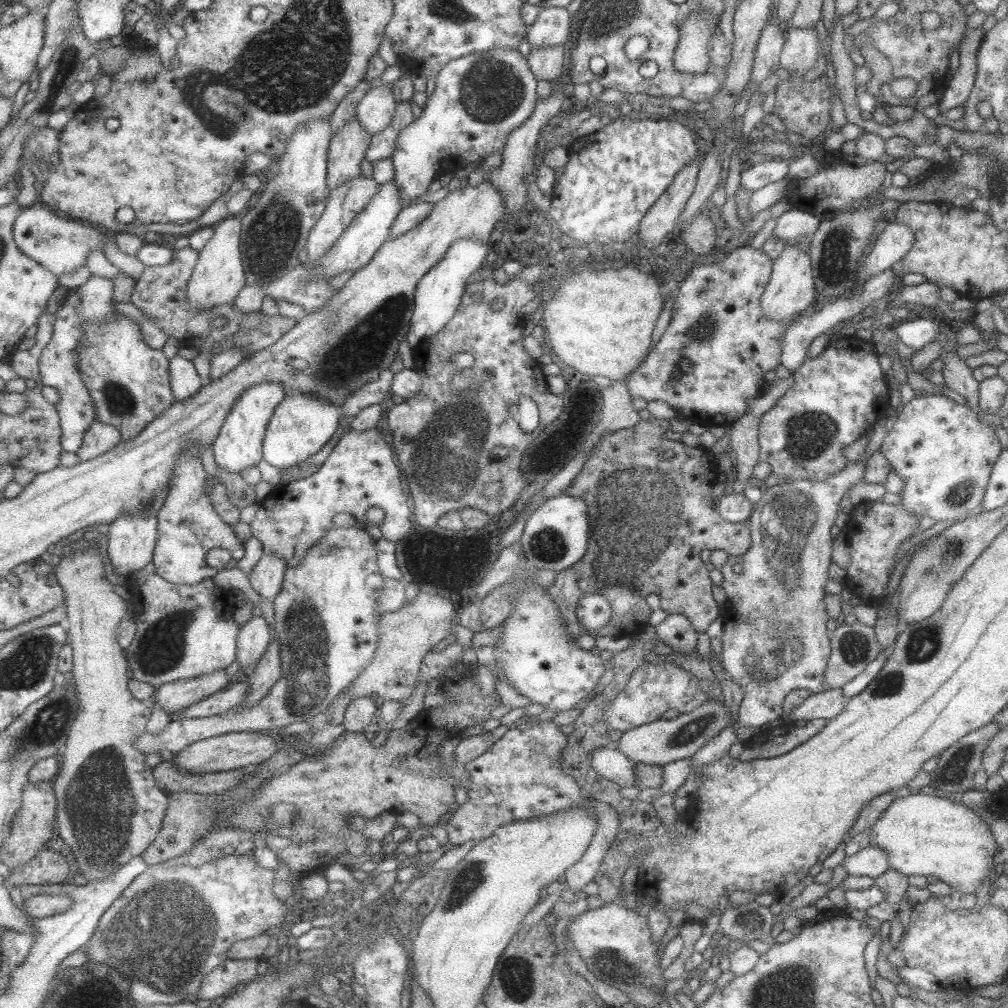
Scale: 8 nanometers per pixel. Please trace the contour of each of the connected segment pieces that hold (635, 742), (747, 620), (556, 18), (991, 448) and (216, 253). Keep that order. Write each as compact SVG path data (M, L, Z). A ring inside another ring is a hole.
M710 696L704 704L690 712L681 713L676 719L656 720L654 723L624 732L614 746L635 763L663 767L665 764L690 758L712 737L718 736L718 733L729 725L729 714L724 700Z
M849 461L849 464L840 470L837 474L830 476L826 481L822 482L811 482L810 480L800 480L798 482L787 482L786 484L778 484L767 488L760 501L754 506L751 518L748 521L751 530L751 544L750 548L740 556L729 555L728 560L720 568L721 574L723 575L723 584L721 585L726 591L727 601L725 604L724 612L722 613L724 622L724 632L721 637L723 642L722 645L722 661L723 666L728 674L734 680L742 686L744 691L744 698L742 704L738 708L739 722L741 726L758 726L761 727L763 724L775 724L784 718L783 702L786 695L794 690L808 689L814 694L830 689L830 685L824 681L824 672L826 672L826 664L828 664L828 658L830 658L831 642L829 637L829 630L826 628L826 622L828 622L829 616L827 613L827 606L825 596L827 592L825 590L829 573L828 569L830 564L833 562L833 539L830 528L834 526L838 512L840 511L840 502L844 498L844 494L847 494L854 484L857 484L860 480L863 480L865 476L865 464L858 463L858 461ZM734 564L742 564L742 572L736 574L734 572Z
M546 8L536 24L530 26L532 49L565 44L572 34L572 12L569 8Z
M935 394L929 396L916 396L906 403L901 413L897 416L895 424L893 424L893 430L887 432L884 442L882 444L880 453L889 461L891 468L898 473L902 481L904 481L904 490L900 491L900 504L899 506L908 514L914 517L930 517L938 522L944 522L946 520L954 522L959 518L963 518L967 513L975 509L979 504L983 503L983 499L989 484L989 479L994 467L994 464L998 461L1002 451L1002 444L996 435L995 428L988 424L982 424L982 421L978 419L976 412L972 411L968 405L962 405L954 400L946 397L945 395Z
M243 215L230 216L215 227L215 235L201 251L200 262L189 282L192 309L204 313L218 305L236 302L248 286L248 273L243 251Z

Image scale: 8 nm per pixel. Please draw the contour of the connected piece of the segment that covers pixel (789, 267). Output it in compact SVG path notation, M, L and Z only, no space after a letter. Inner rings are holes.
M789 242L772 262L772 276L761 298L762 312L770 320L794 319L812 304L814 292L816 287L810 254L800 250L795 242Z

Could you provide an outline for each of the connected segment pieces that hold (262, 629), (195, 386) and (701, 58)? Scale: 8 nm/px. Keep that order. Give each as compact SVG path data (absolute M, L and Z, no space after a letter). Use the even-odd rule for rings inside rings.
M261 613L256 614L244 626L239 636L238 660L242 669L252 664L260 664L269 651L272 640L274 640L274 634L272 634L270 622Z
M176 354L171 362L174 392L177 393L178 401L188 400L203 390L206 380L198 370L195 359Z
M702 10L686 20L681 27L680 41L674 52L674 69L680 72L702 74L710 63L710 38L718 28L718 19L711 16L710 10Z

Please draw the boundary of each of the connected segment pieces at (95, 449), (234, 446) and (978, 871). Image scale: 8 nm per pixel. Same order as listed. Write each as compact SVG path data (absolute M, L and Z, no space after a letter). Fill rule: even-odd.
M98 420L89 429L84 447L76 454L82 458L83 462L90 462L106 455L106 452L112 451L124 442L126 439L120 428Z
M270 381L256 387L250 387L242 400L238 401L230 413L221 436L215 442L215 451L219 467L240 474L250 467L257 467L265 460L265 441L270 429L270 423L278 407L287 399L286 385Z
M924 793L912 794L894 799L890 806L882 813L880 819L866 830L869 831L871 844L878 846L888 854L888 862L892 870L898 870L906 876L936 876L940 881L948 884L953 890L962 893L976 893L981 884L988 878L994 865L996 848L998 846L993 833L976 810L959 801L952 801L946 796L930 796Z

